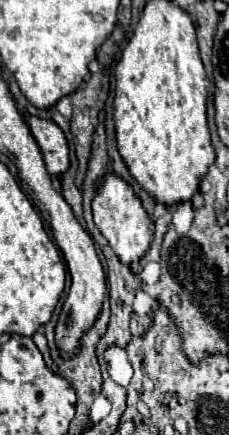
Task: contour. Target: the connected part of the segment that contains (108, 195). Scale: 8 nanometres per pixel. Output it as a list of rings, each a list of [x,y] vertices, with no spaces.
[[[108,172],[102,180],[100,192],[96,194],[96,198],[92,202],[92,210],[94,210],[94,224],[104,234],[104,238],[108,240],[110,248],[120,258],[120,262],[124,266],[138,264],[150,248],[150,242],[154,236],[154,224],[148,218],[146,210],[142,208],[140,200],[136,198],[134,190],[130,188],[130,184],[126,184],[124,180],[120,180],[112,172]]]

